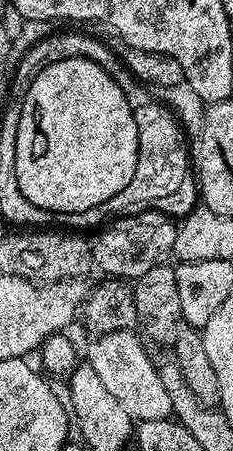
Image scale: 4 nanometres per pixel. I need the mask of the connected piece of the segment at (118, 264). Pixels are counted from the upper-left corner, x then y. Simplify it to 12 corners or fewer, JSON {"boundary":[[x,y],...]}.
{"boundary":[[117,215],[91,237],[105,277],[135,282],[173,259],[177,221]]}

